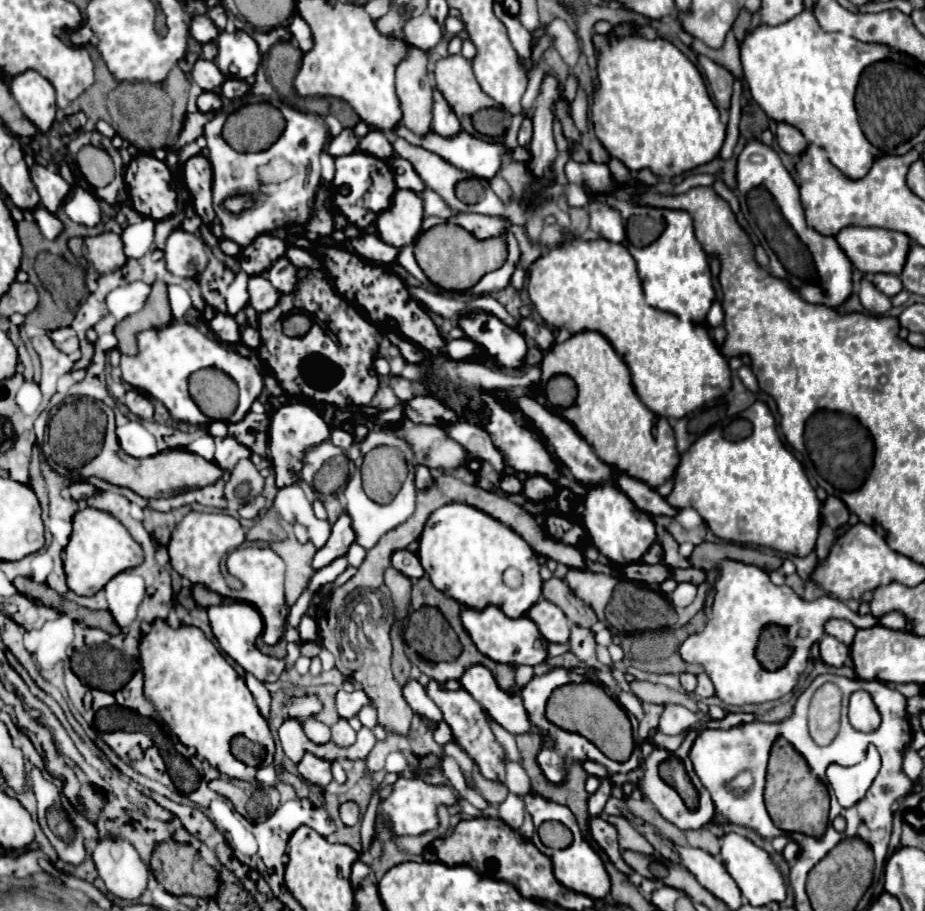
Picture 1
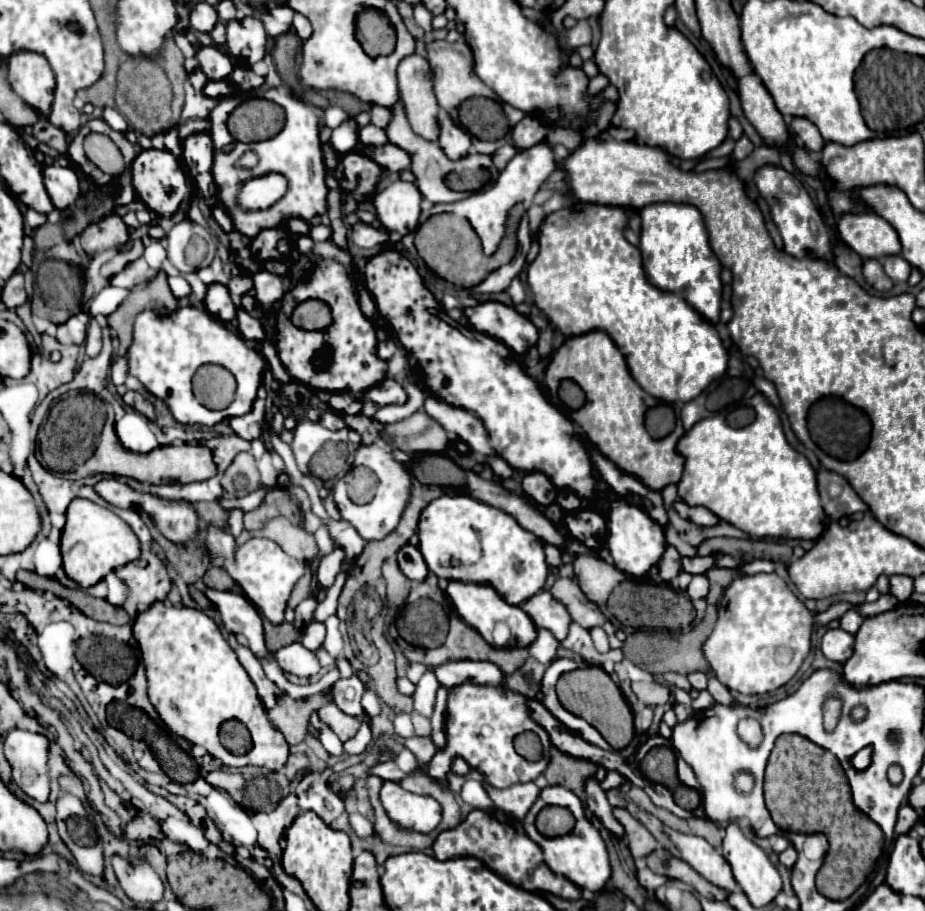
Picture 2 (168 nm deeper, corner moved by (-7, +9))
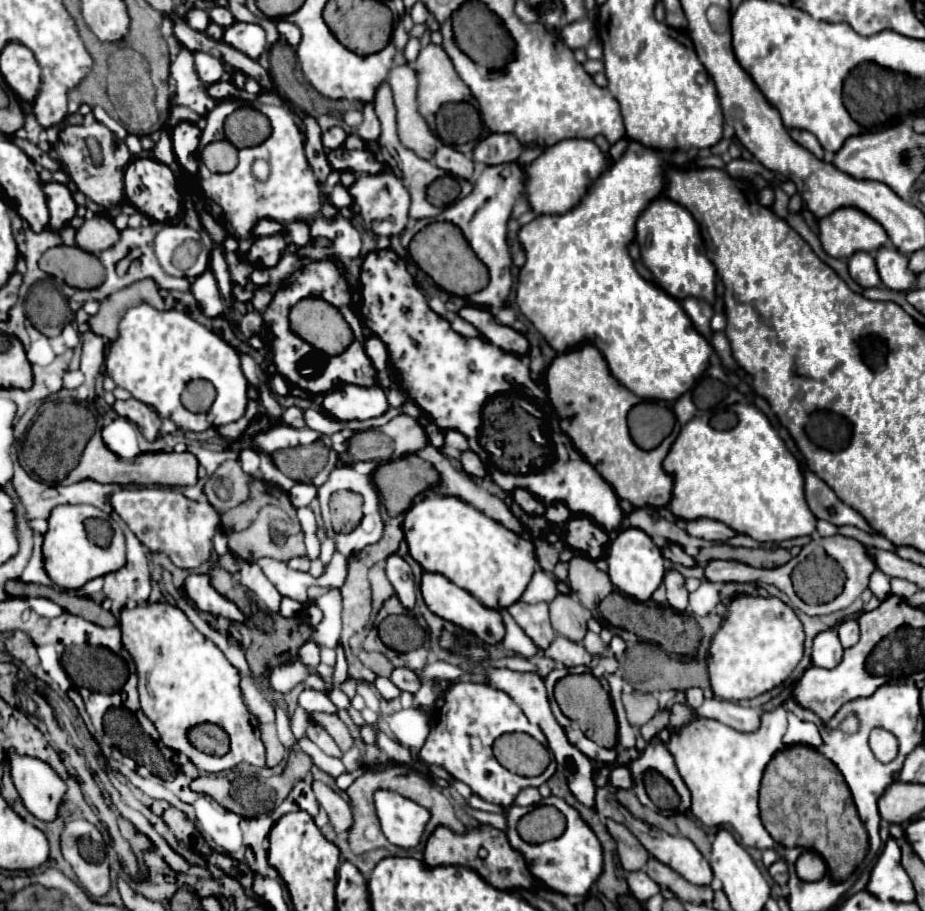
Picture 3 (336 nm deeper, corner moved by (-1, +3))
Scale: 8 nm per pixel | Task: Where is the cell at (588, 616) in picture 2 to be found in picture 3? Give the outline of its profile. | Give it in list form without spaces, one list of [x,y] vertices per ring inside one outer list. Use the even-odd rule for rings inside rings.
[[[557,594],[549,604],[551,624],[555,632],[567,636],[573,642],[581,642],[587,634],[587,610],[575,596]]]

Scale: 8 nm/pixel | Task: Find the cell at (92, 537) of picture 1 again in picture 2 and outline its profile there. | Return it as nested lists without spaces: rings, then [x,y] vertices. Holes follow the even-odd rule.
[[[75,498],[67,508],[67,522],[61,532],[61,556],[65,574],[81,588],[89,588],[117,566],[137,560],[139,540],[135,538],[135,532],[109,508],[85,498]]]

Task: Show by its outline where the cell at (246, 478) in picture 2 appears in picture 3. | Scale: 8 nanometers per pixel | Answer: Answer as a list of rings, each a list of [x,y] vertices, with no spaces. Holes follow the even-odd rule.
[[[229,460],[205,484],[205,494],[217,510],[229,510],[249,498],[249,476],[237,460]]]

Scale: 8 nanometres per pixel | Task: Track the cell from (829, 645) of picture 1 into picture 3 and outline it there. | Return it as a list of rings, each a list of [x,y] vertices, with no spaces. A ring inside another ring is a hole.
[[[829,628],[827,632],[819,632],[813,642],[813,664],[821,668],[835,668],[843,658],[843,646],[839,642],[837,630]]]

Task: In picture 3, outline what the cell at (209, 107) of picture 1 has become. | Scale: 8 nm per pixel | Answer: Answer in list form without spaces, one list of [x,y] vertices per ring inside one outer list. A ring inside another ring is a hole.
[[[221,80],[221,82],[217,82],[217,84],[211,84],[211,86],[207,88],[207,92],[209,92],[215,100],[237,98],[237,94],[239,94],[239,90],[235,88],[235,84],[229,82],[229,80]]]

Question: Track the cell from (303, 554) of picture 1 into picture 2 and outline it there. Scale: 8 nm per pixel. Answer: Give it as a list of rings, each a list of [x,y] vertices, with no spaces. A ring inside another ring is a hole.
[[[279,516],[279,518],[271,518],[261,530],[255,530],[255,532],[247,532],[243,530],[241,536],[237,540],[249,540],[253,536],[259,536],[259,538],[269,538],[273,540],[275,544],[283,546],[283,550],[301,560],[301,562],[309,562],[311,558],[317,556],[317,544],[315,544],[315,538],[313,534],[309,534],[303,526],[295,526],[291,524],[287,518]]]

